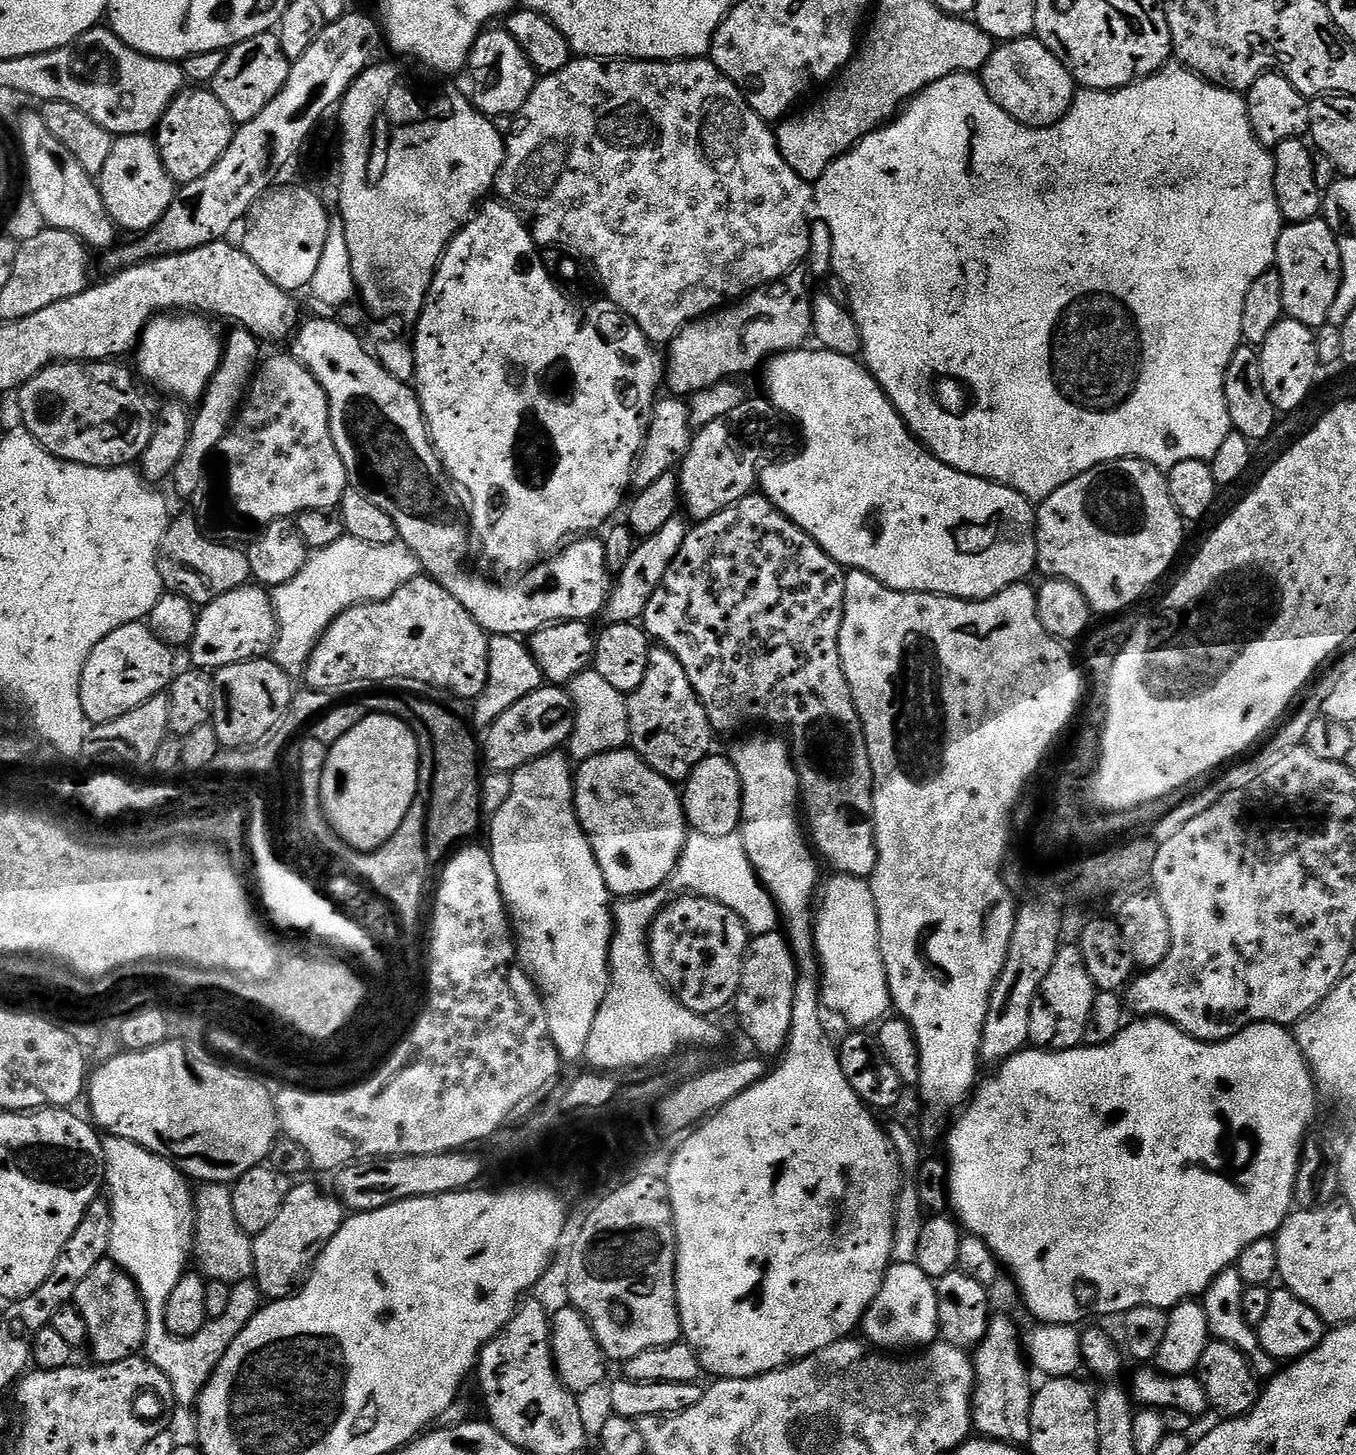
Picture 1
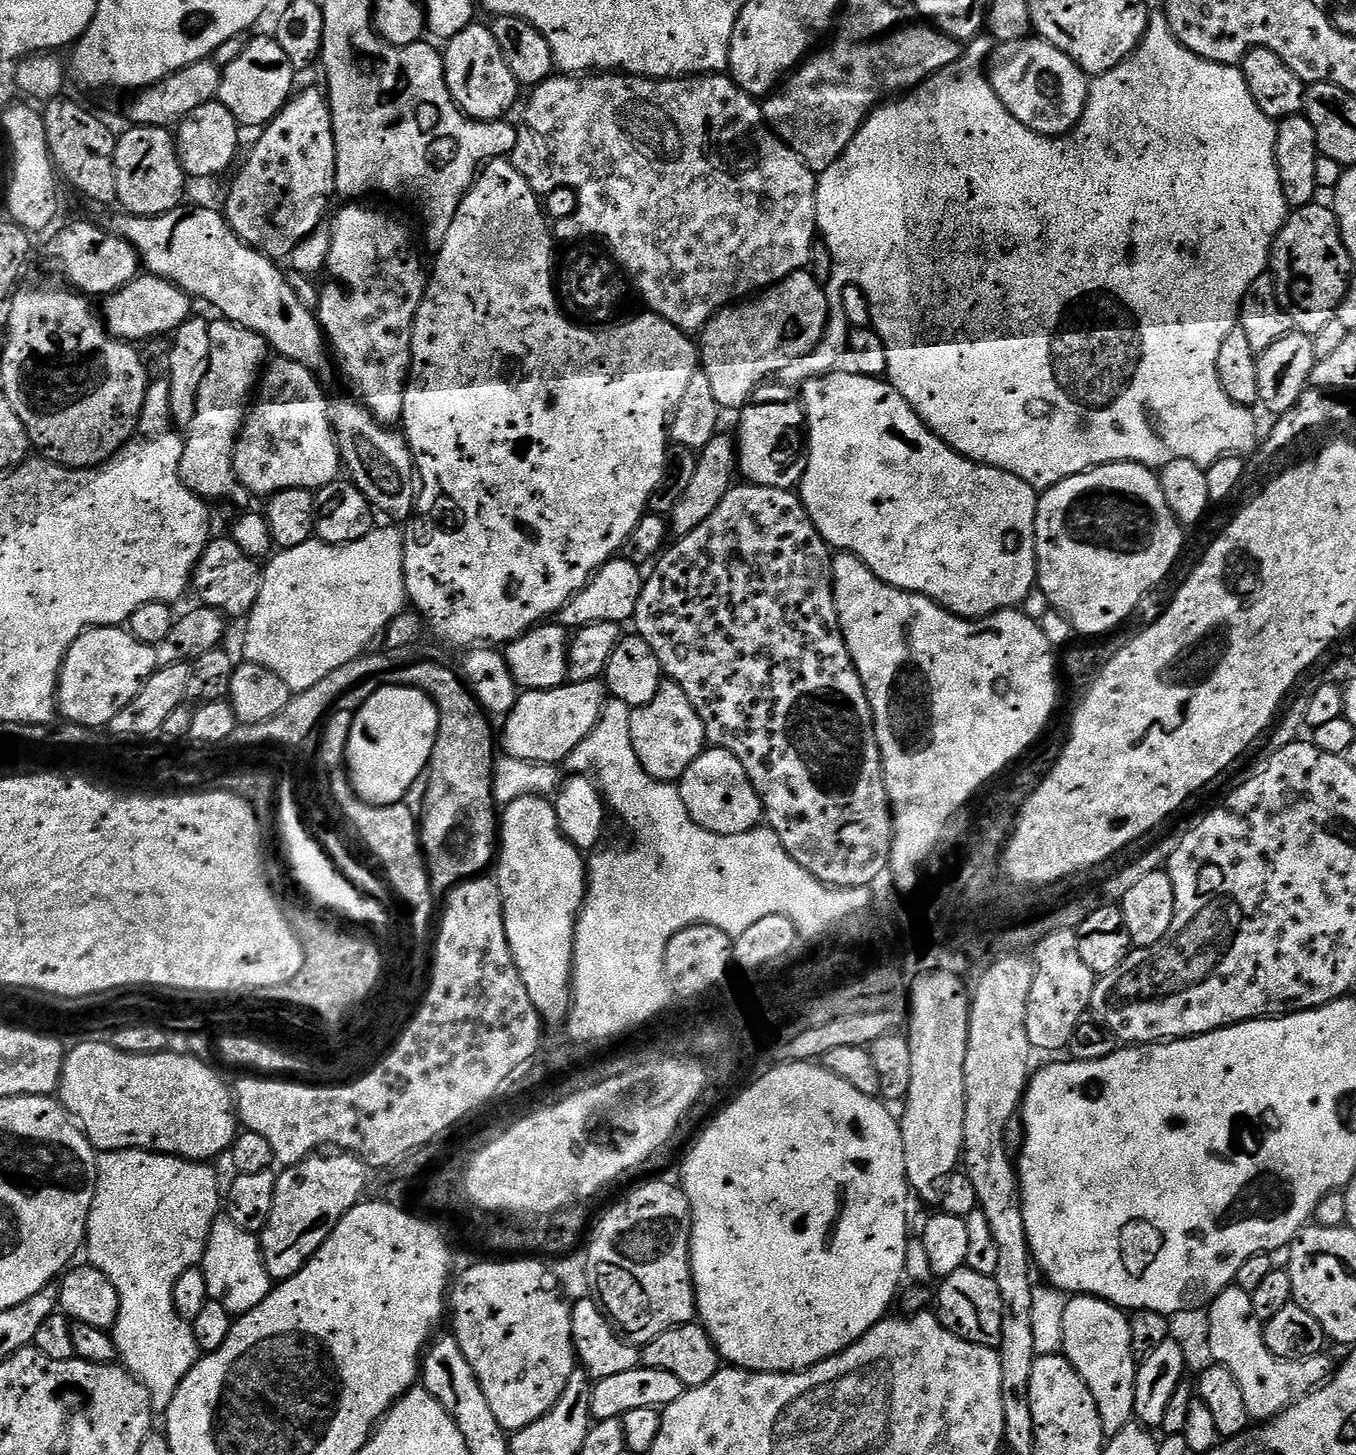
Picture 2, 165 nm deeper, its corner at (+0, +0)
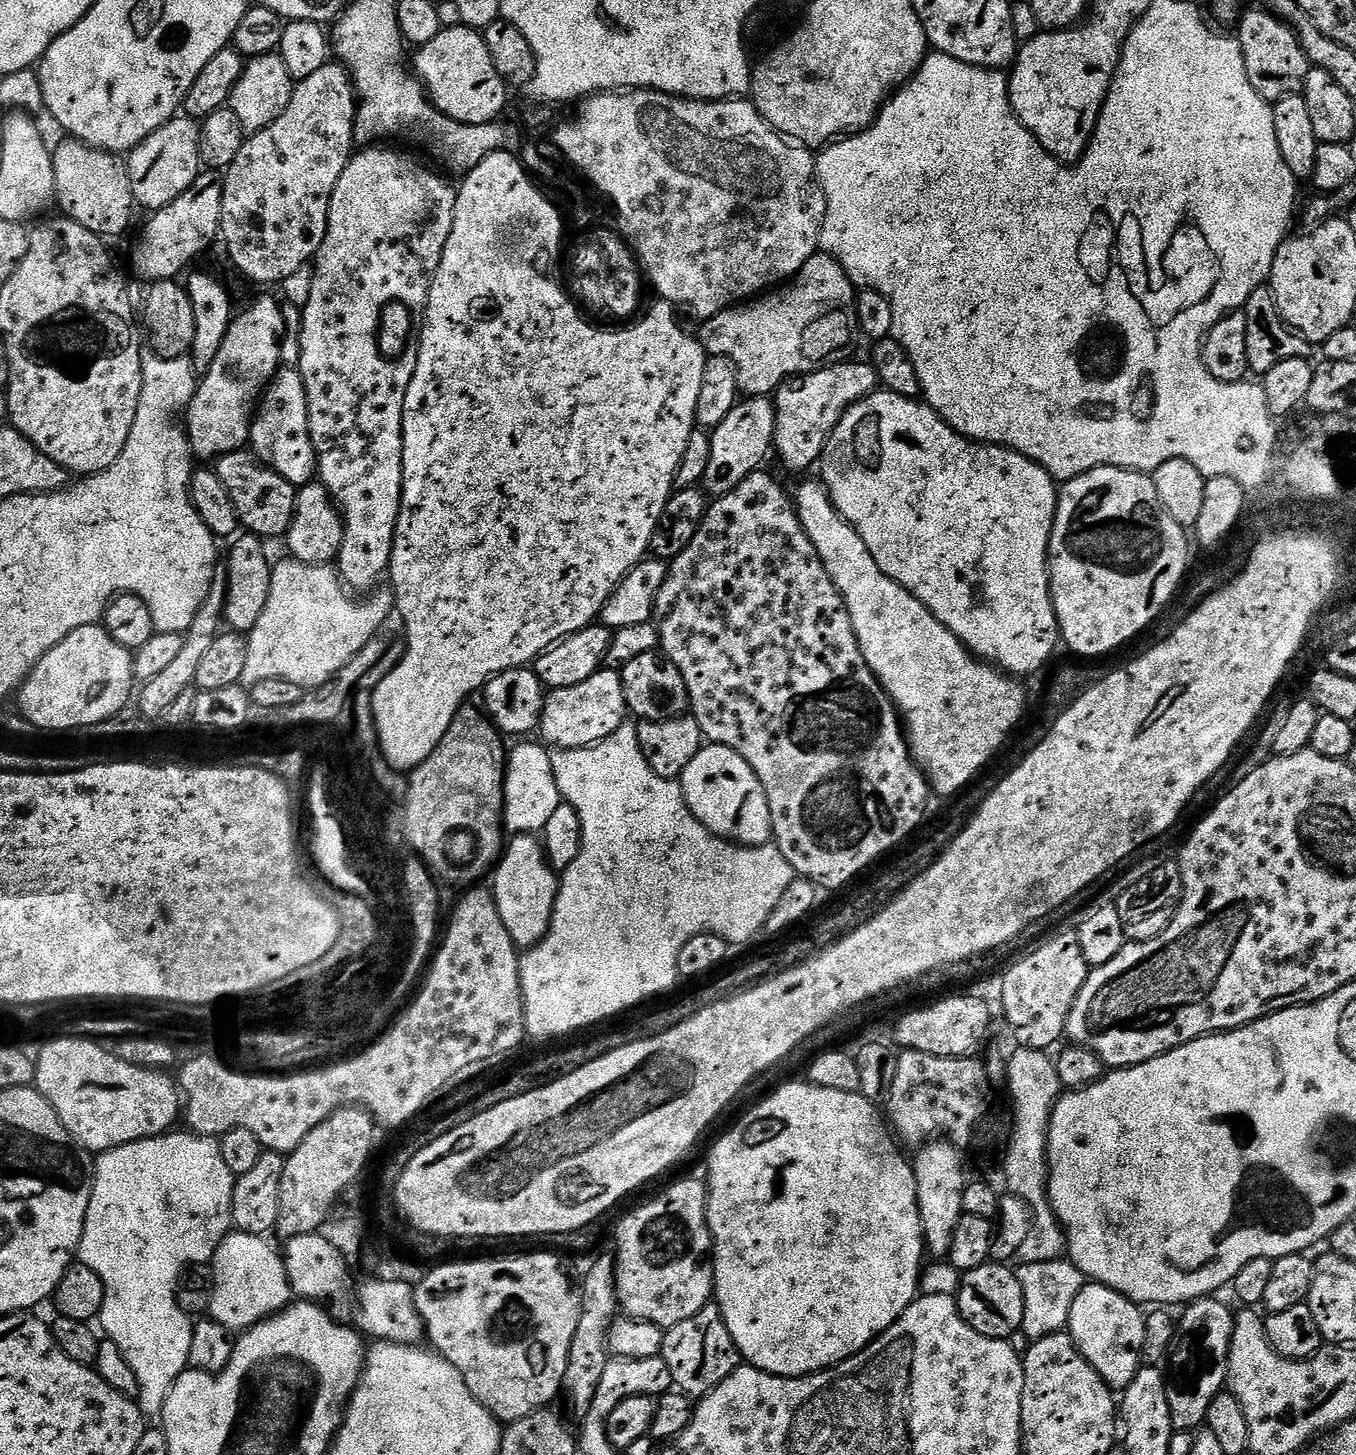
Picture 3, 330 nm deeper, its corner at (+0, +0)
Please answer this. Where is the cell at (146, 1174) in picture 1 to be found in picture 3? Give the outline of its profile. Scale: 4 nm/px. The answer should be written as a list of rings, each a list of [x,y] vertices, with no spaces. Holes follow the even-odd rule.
[[[173,1130],[163,1136],[155,1136],[153,1140],[136,1140],[132,1144],[123,1144],[108,1152],[101,1152],[95,1157],[90,1206],[86,1210],[86,1222],[78,1249],[79,1263],[84,1264],[90,1270],[94,1270],[94,1274],[98,1274],[98,1278],[102,1278],[104,1301],[98,1317],[98,1324],[102,1332],[102,1327],[104,1327],[103,1335],[110,1342],[114,1342],[114,1346],[118,1346],[118,1350],[122,1350],[122,1358],[126,1358],[130,1370],[134,1370],[134,1378],[138,1378],[138,1390],[134,1399],[140,1405],[140,1413],[145,1418],[163,1417],[166,1398],[170,1394],[174,1382],[178,1382],[178,1378],[183,1372],[189,1371],[190,1334],[194,1320],[193,1317],[187,1316],[183,1312],[176,1301],[177,1277],[172,1276],[172,1248],[208,1248],[208,1250],[215,1250],[222,1242],[222,1238],[226,1238],[234,1228],[232,1195],[234,1194],[236,1177],[230,1174],[230,1166],[226,1166],[226,1161],[222,1159],[219,1139],[211,1136],[198,1136],[188,1130],[180,1131]]]

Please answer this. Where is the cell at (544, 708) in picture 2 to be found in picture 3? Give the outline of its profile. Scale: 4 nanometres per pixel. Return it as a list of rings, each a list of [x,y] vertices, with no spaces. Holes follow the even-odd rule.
[[[603,667],[586,678],[586,682],[578,682],[578,686],[554,688],[545,695],[538,736],[545,745],[553,744],[551,747],[556,750],[585,748],[610,738],[610,734],[614,734],[614,730],[618,730],[618,726],[622,726],[629,716],[619,671]]]

